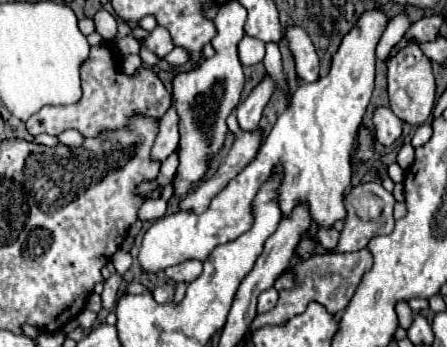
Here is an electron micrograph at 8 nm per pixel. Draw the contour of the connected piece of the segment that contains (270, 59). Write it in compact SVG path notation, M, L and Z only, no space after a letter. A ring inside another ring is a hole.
M267 41L267 43L265 43L265 49L267 49L267 55L265 55L265 59L263 59L265 69L273 75L273 79L275 79L277 85L281 85L283 89L287 89L287 85L285 85L285 75L283 75L283 67L281 67L279 47L277 47L273 41Z

